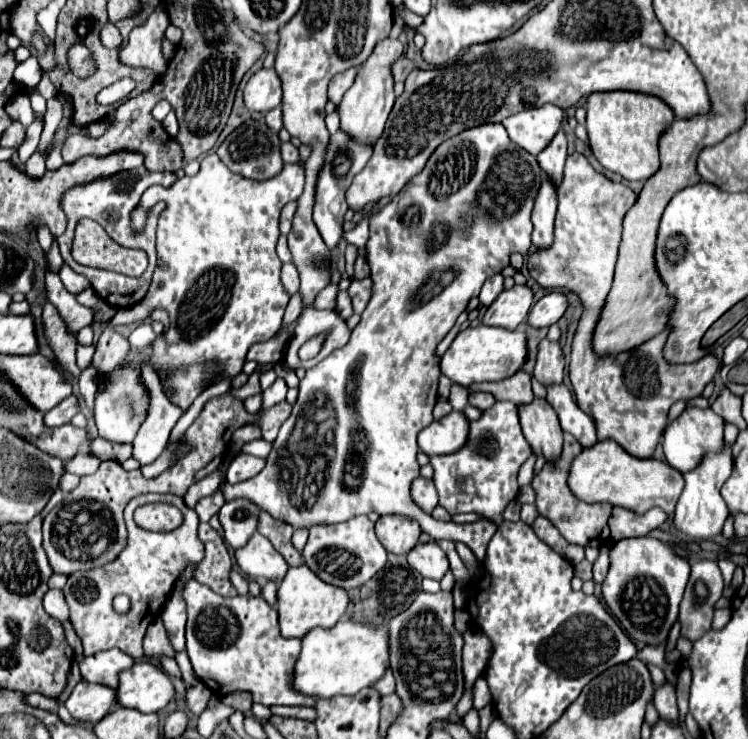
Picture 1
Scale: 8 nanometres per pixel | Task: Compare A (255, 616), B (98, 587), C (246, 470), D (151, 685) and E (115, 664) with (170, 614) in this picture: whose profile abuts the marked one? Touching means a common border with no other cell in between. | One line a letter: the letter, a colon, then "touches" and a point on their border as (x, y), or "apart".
A: touches (186, 612)
B: touches (173, 587)
C: apart
D: apart
E: apart

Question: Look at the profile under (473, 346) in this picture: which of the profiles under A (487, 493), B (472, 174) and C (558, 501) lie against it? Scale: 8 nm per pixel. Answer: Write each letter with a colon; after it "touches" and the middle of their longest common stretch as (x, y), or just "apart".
A: apart
B: touches (439, 366)
C: apart

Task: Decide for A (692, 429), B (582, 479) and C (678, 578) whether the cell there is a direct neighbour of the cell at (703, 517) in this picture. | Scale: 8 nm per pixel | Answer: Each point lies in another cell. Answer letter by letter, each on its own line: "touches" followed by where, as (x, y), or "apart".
A: touches (703, 459)
B: touches (679, 495)
C: apart

